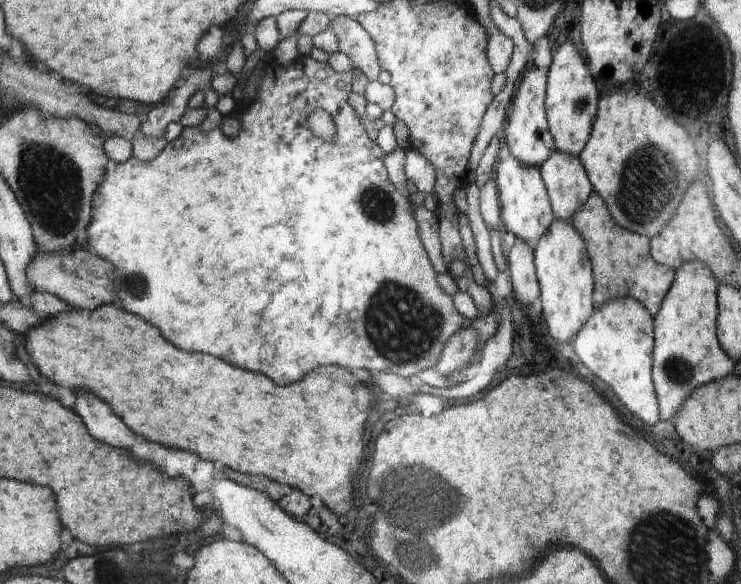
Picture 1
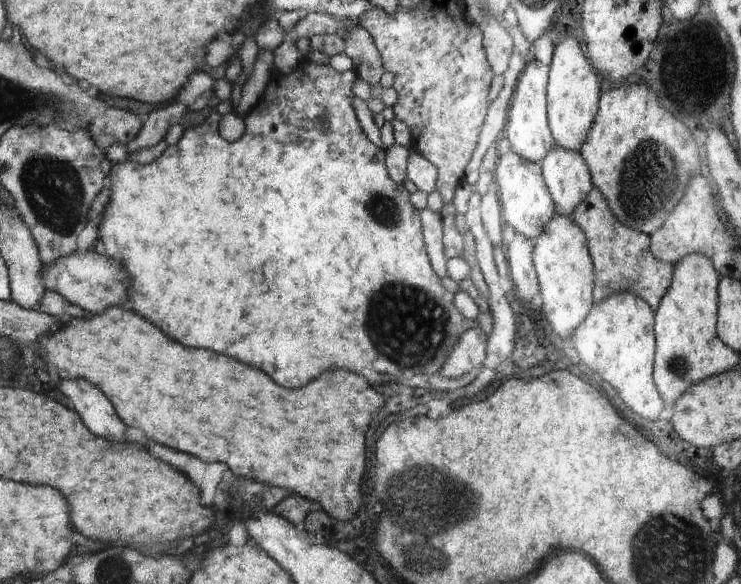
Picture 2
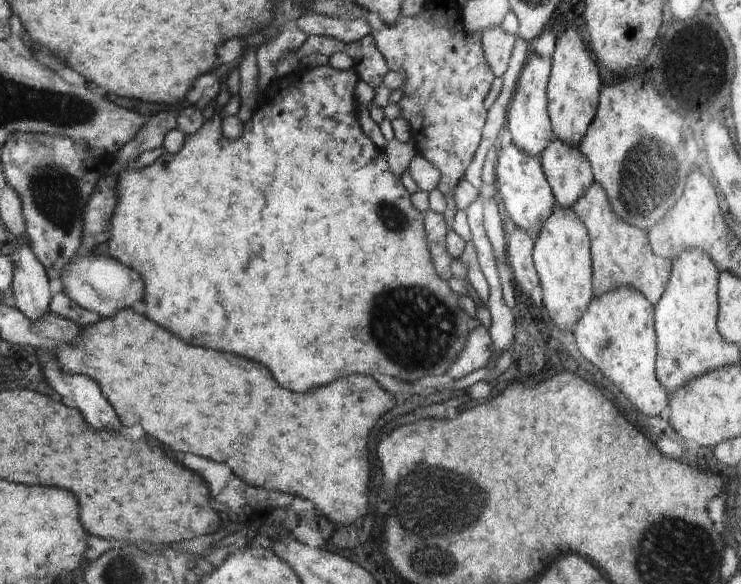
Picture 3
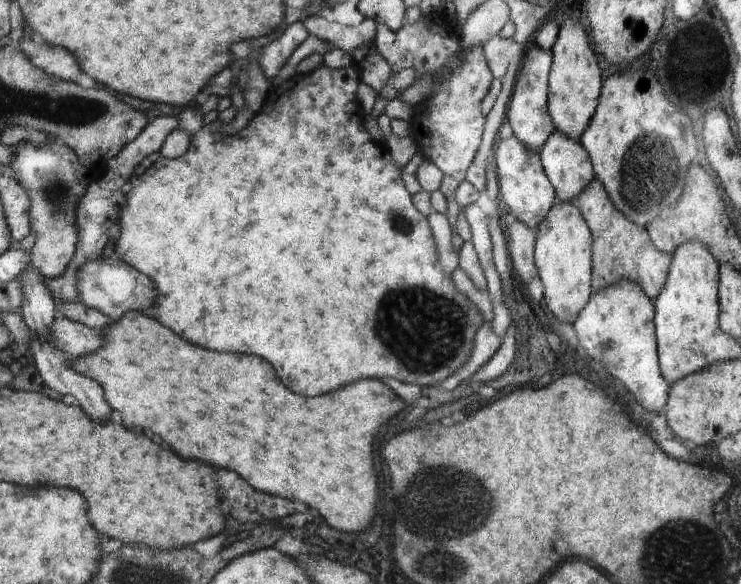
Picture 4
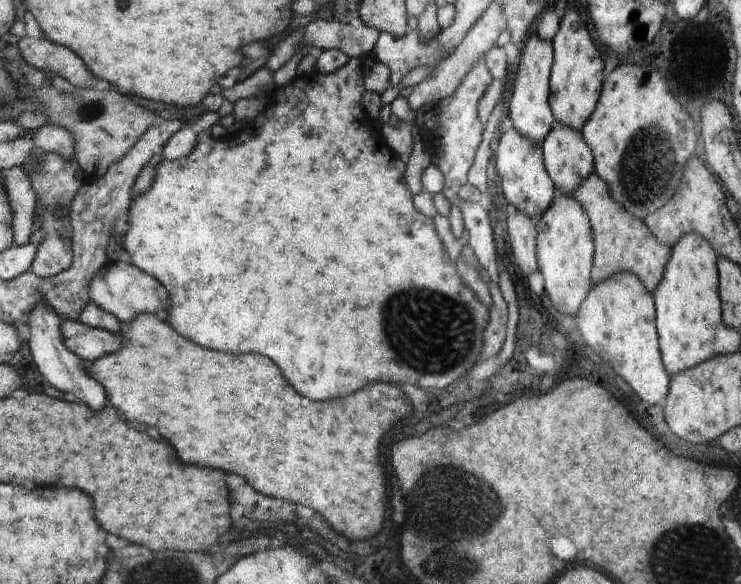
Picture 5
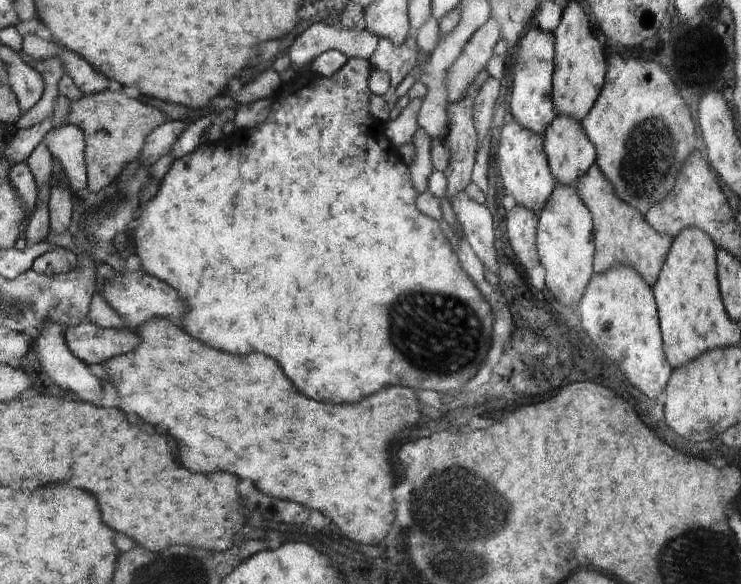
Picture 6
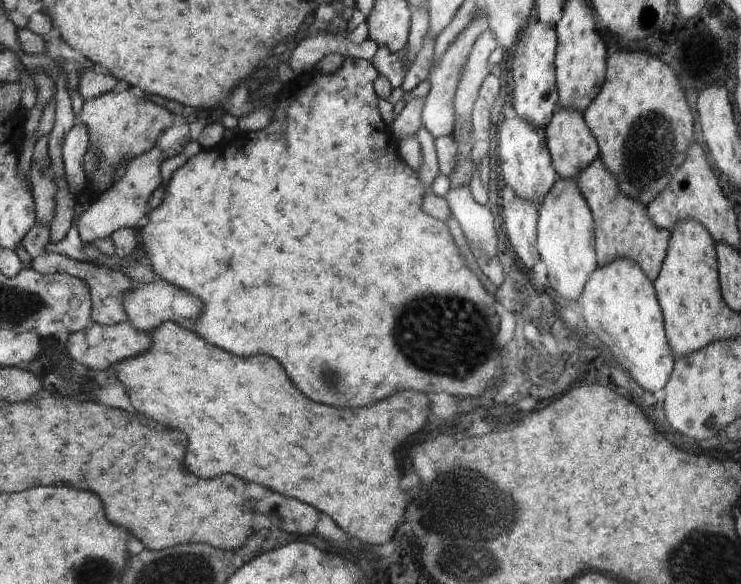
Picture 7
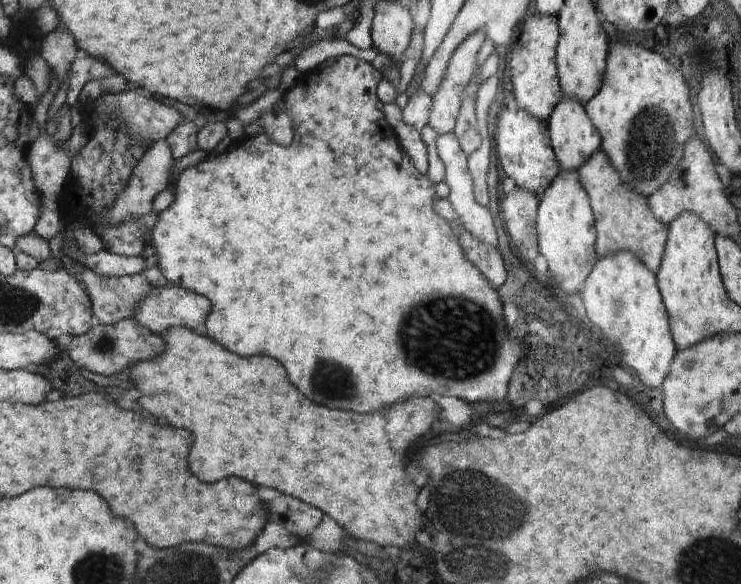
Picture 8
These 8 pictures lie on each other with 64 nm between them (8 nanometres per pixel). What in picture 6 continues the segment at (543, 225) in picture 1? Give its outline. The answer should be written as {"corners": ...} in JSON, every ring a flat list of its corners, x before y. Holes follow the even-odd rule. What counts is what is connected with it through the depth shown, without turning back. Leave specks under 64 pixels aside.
{"corners":[[513,121,501,129,496,144,498,145,496,174,504,183,504,194,514,197,517,206,522,206,524,209,531,211,538,220,544,206,546,206,555,187,558,185,548,167,542,136,525,130]]}

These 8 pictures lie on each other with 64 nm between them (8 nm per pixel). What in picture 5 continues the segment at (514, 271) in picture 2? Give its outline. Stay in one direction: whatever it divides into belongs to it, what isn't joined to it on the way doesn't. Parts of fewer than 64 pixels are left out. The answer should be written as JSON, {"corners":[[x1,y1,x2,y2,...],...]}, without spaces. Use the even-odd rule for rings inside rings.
{"corners":[[514,212,506,222,510,248,516,259,516,267,523,276,530,276,538,270,536,257,537,226,522,212]]}

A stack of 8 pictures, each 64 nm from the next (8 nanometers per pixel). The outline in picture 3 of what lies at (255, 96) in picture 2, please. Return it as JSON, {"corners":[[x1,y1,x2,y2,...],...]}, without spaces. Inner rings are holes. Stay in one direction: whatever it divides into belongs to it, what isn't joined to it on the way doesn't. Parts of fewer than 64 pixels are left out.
{"corners":[[294,23,282,29,274,42,266,42,258,48,258,93,264,91,274,77,274,65,289,51,296,52,304,44,307,35]]}

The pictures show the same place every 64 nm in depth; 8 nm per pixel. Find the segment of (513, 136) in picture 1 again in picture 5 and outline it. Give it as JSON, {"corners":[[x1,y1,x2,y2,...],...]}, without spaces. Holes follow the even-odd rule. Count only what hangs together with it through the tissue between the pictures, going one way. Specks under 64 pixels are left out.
{"corners":[[538,36,528,38,521,50,520,63,517,64,516,79,512,97,509,99,509,117,513,128,516,128,524,138,542,143,548,137,552,126,555,126,554,114,548,104,550,96,550,76,553,64,553,47,551,43,541,40]]}

